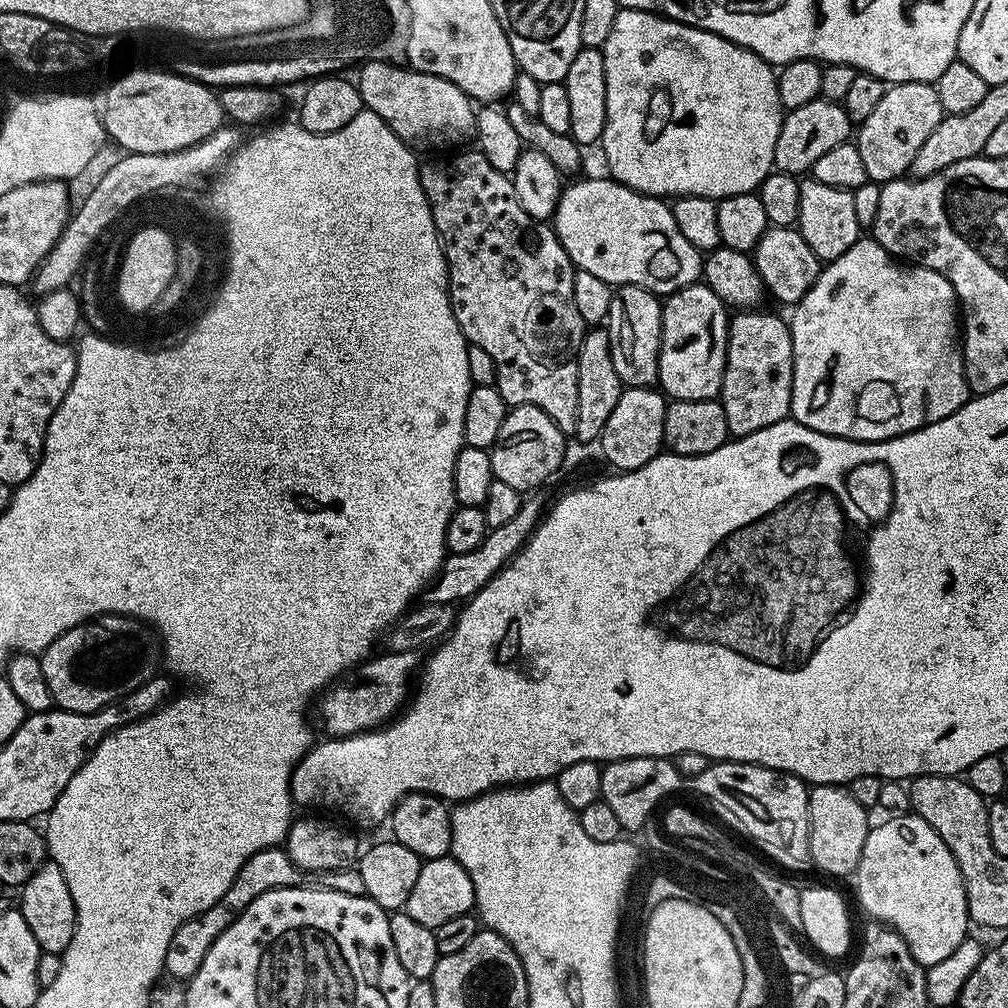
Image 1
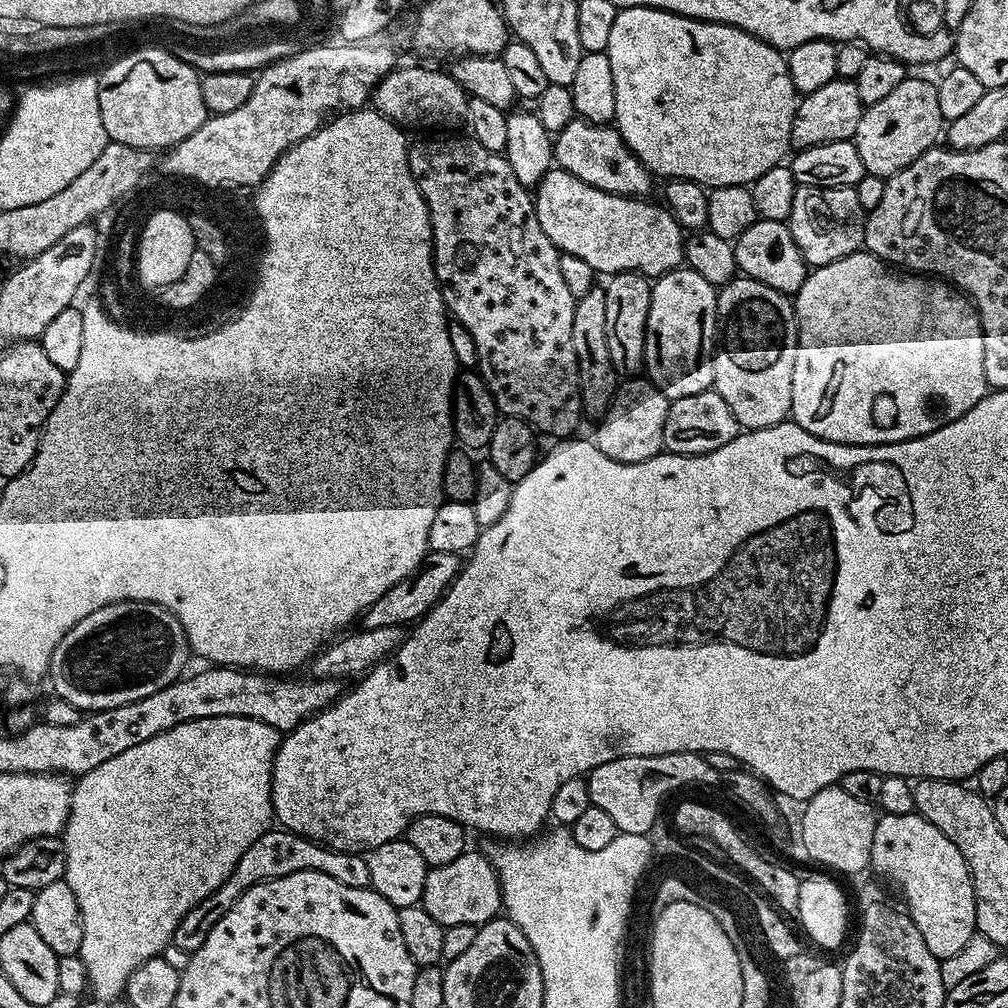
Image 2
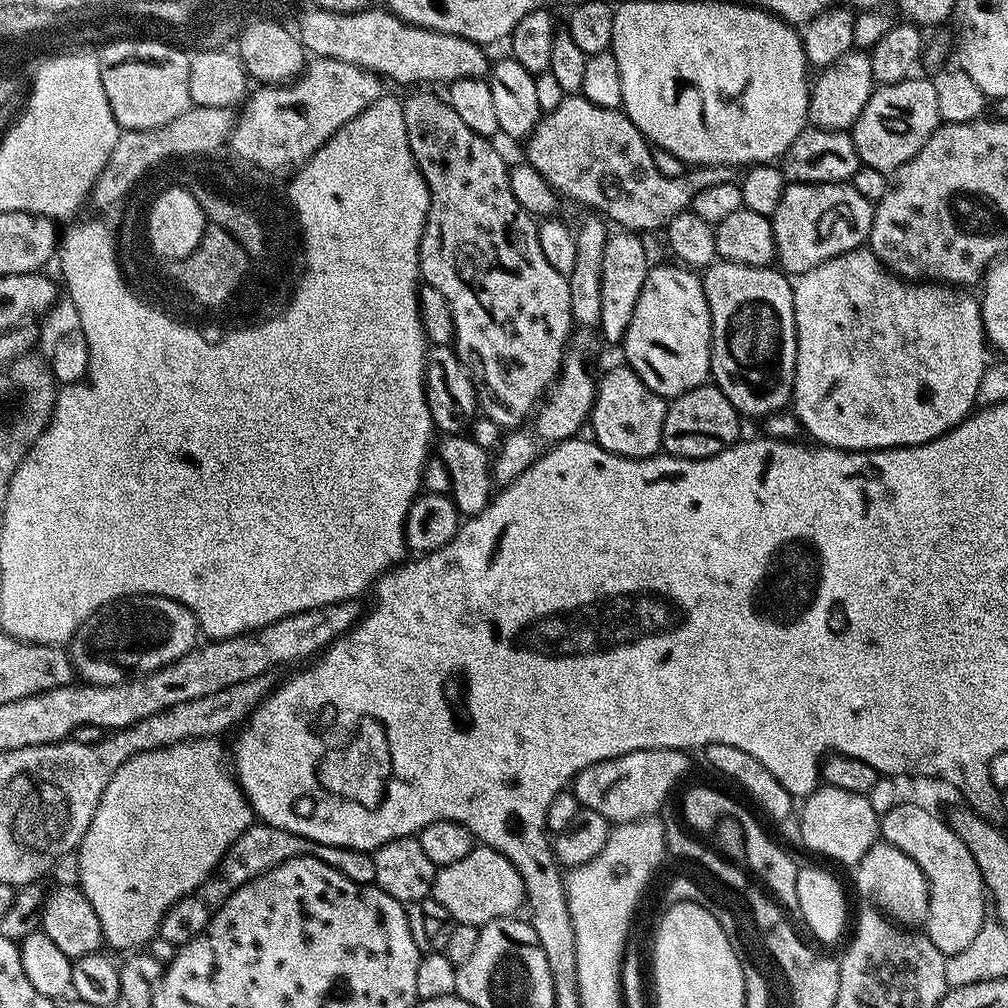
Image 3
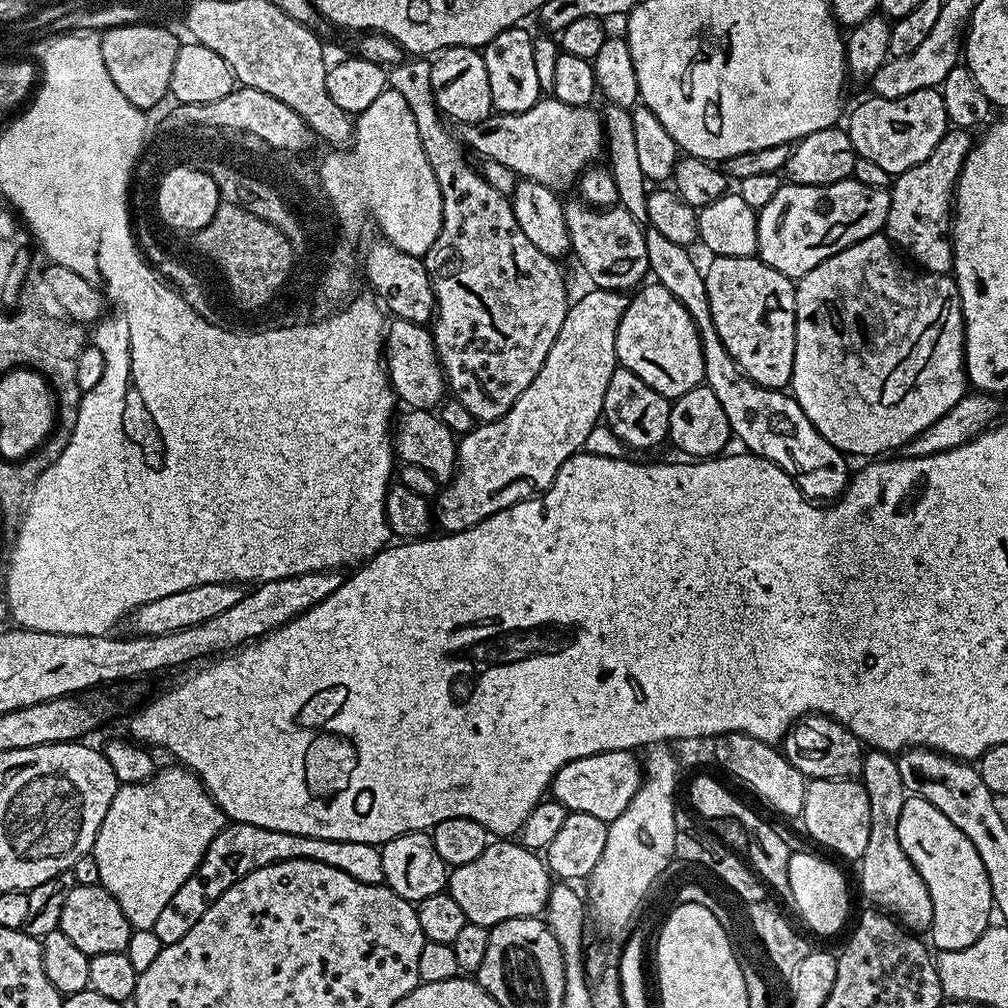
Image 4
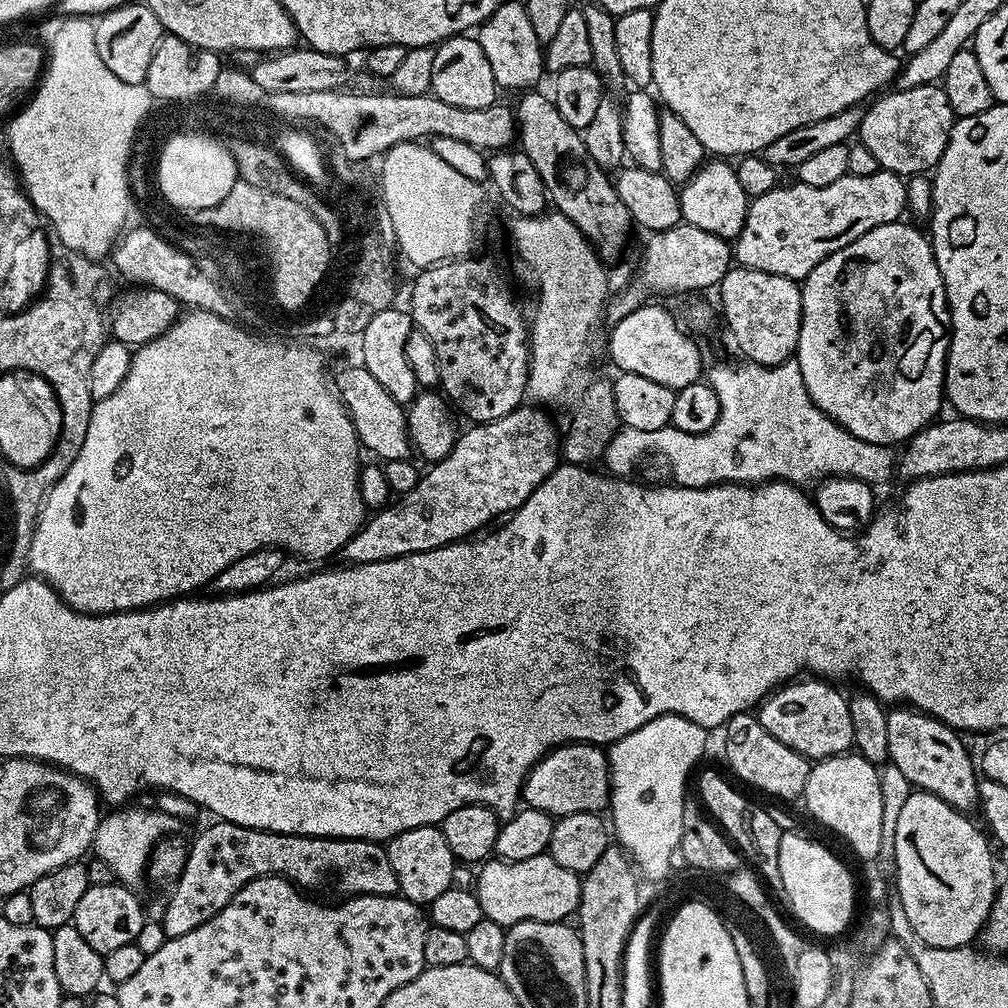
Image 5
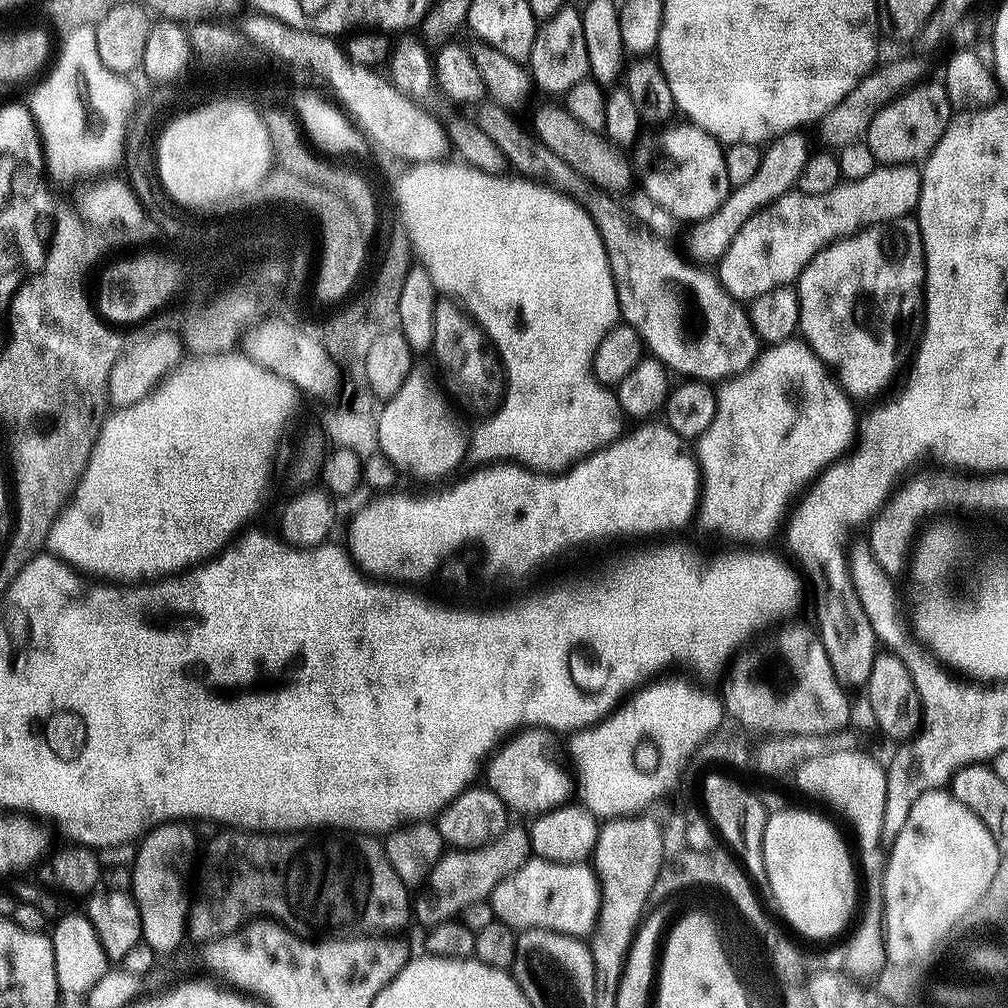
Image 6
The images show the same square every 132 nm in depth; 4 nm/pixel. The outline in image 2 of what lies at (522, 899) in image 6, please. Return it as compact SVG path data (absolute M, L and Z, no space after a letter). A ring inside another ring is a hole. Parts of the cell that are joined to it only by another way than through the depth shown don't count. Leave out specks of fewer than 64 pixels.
M465 851L464 855L454 858L454 862L446 862L446 866L429 868L426 874L426 886L422 890L420 904L434 918L434 922L450 926L463 924L484 924L495 920L501 915L502 901L500 898L500 880L492 861L483 851Z

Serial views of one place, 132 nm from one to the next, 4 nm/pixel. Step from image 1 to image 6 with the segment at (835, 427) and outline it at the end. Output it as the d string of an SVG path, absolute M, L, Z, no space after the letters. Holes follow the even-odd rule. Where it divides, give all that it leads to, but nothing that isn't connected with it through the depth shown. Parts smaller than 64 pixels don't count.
M905 218L903 220L890 220L887 224L878 224L871 228L853 232L851 236L845 236L842 240L837 240L834 244L829 244L823 248L809 264L802 270L798 281L798 295L800 298L800 327L799 335L804 343L810 345L816 357L828 366L837 384L848 393L849 397L857 401L864 400L867 396L876 396L879 392L884 392L892 384L892 379L896 376L896 371L900 368L900 351L904 348L904 343L908 340L908 335L921 323L922 309L925 307L924 285L926 277L924 275L924 243L920 237L920 226L915 219Z

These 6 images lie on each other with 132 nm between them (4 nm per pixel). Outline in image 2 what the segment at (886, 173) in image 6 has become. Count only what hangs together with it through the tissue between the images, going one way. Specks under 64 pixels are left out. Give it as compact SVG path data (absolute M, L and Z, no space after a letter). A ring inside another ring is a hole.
M799 186L794 194L794 210L786 222L802 258L812 268L821 268L830 262L838 262L850 254L861 251L864 242L864 222L866 213L858 202L855 188L819 188L818 186Z

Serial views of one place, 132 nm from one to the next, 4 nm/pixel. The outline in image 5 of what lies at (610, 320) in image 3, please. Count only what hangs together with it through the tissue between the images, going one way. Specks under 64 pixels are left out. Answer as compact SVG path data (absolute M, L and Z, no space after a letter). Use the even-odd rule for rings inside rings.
M540 90L523 93L520 105L515 105L514 115L518 125L519 147L528 155L548 191L551 207L561 212L596 249L601 261L616 260L628 244L628 235L634 229L630 210L618 198L613 177L599 168L594 158L588 156L583 135L558 114L555 104Z

